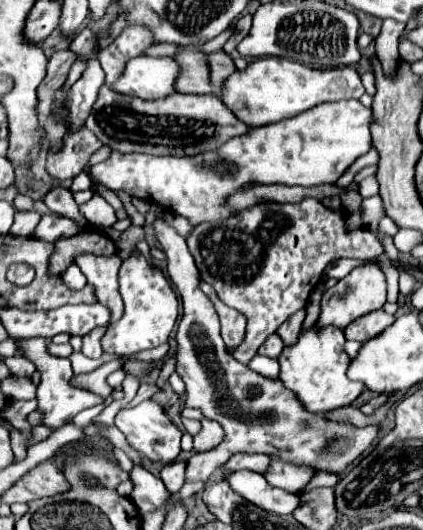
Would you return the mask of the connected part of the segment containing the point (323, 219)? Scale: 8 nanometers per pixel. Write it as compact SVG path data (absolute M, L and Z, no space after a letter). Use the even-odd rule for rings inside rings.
M315 198L301 202L259 202L237 212L219 224L203 222L193 228L187 246L201 272L201 280L209 282L219 298L247 316L247 334L233 356L247 364L257 348L273 334L295 310L305 308L307 298L329 262L347 254L347 258L377 258L383 254L379 240L367 230L345 230L345 216L325 208Z

